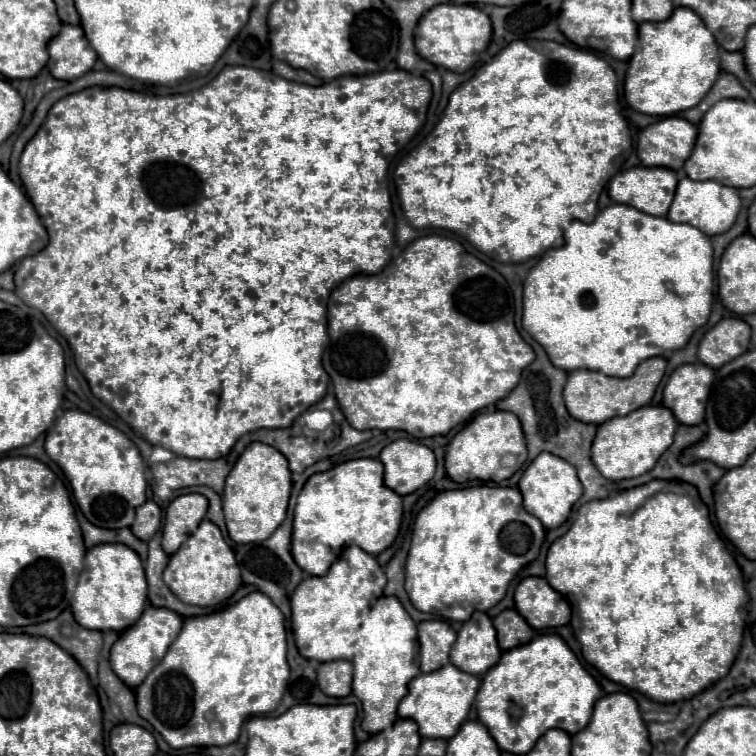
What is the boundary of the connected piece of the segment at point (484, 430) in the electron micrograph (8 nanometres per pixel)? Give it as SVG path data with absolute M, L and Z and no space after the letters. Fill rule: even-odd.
M482 412L476 414L448 444L446 448L446 474L454 482L482 480L502 482L510 478L526 462L526 440L520 420L512 412ZM506 456L514 456L514 462L506 462Z

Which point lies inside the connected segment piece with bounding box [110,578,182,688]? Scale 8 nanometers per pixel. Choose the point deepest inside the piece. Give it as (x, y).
(139, 648)

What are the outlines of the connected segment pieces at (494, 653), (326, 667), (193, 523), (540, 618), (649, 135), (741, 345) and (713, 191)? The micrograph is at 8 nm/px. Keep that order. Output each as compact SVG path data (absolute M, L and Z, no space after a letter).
M474 612L472 618L462 626L450 662L462 672L474 676L486 674L500 660L500 648L496 642L496 630L484 612Z
M348 660L324 662L318 668L318 686L326 696L346 698L352 692L350 680L352 680L352 664Z
M184 494L172 500L166 510L164 530L162 530L162 548L172 556L182 540L204 520L208 510L208 500L200 494Z
M524 578L514 592L514 602L516 610L536 630L558 628L570 622L570 604L548 586L546 578Z
M670 116L644 128L638 136L638 158L642 166L660 166L680 172L688 160L698 128L684 118Z
M724 318L704 334L698 346L698 360L710 368L734 360L748 350L750 326L740 318Z
M682 176L678 182L678 188L676 188L676 196L670 206L668 218L672 222L686 222L686 224L702 230L706 236L716 236L716 234L724 234L732 228L738 212L740 212L740 196L738 196L736 188L724 186L716 180L694 182L688 176Z

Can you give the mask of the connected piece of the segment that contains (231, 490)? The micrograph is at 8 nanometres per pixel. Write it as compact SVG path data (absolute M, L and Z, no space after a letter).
M252 442L238 458L236 466L226 478L224 516L226 516L228 536L236 544L262 542L270 538L270 534L286 518L290 486L292 484L290 484L288 460L276 448L262 442Z

